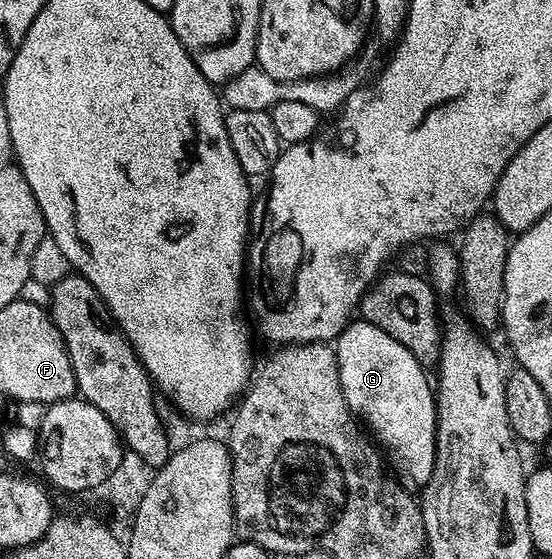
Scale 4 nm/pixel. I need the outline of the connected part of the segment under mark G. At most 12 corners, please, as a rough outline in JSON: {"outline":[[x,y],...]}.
{"outline":[[352,319],[345,402],[412,494],[435,465],[437,392],[397,338]]}

